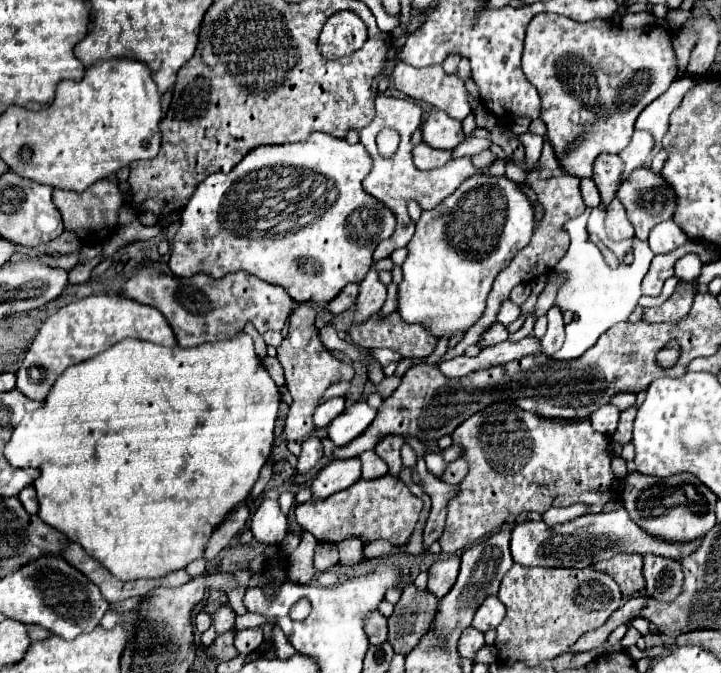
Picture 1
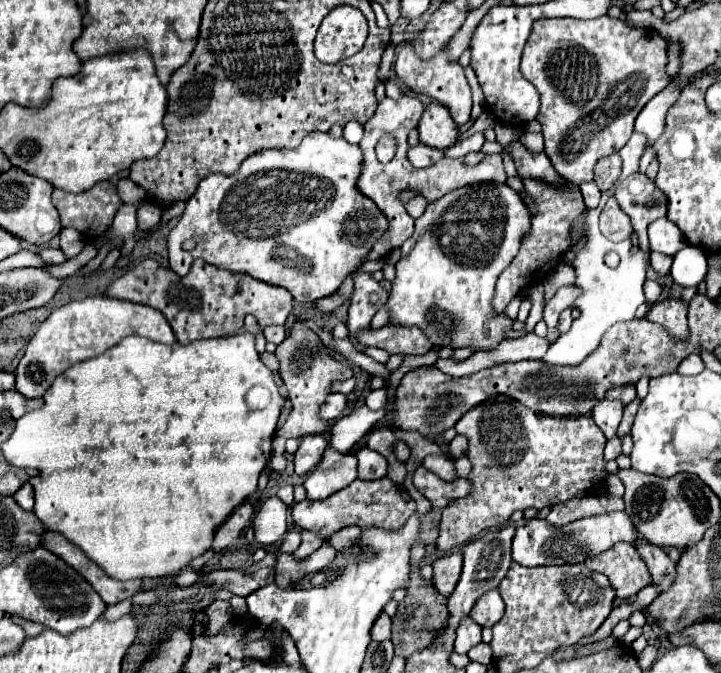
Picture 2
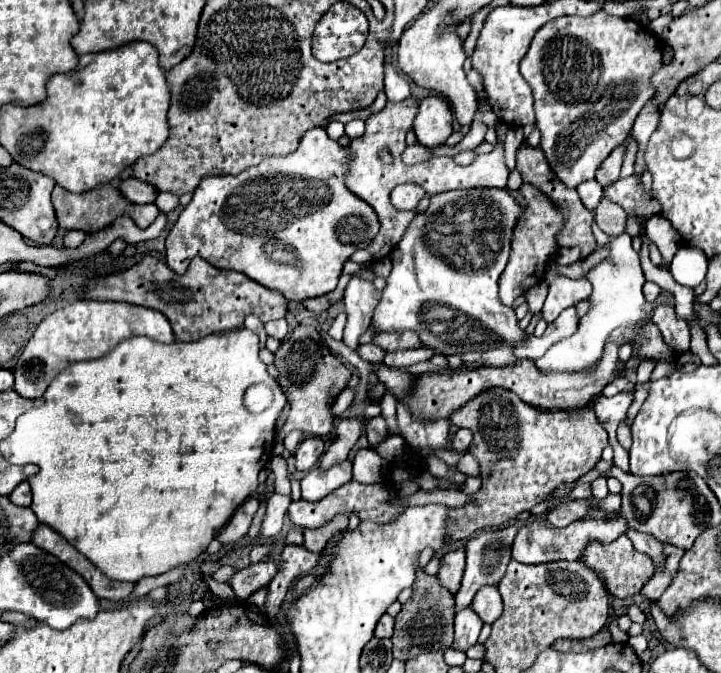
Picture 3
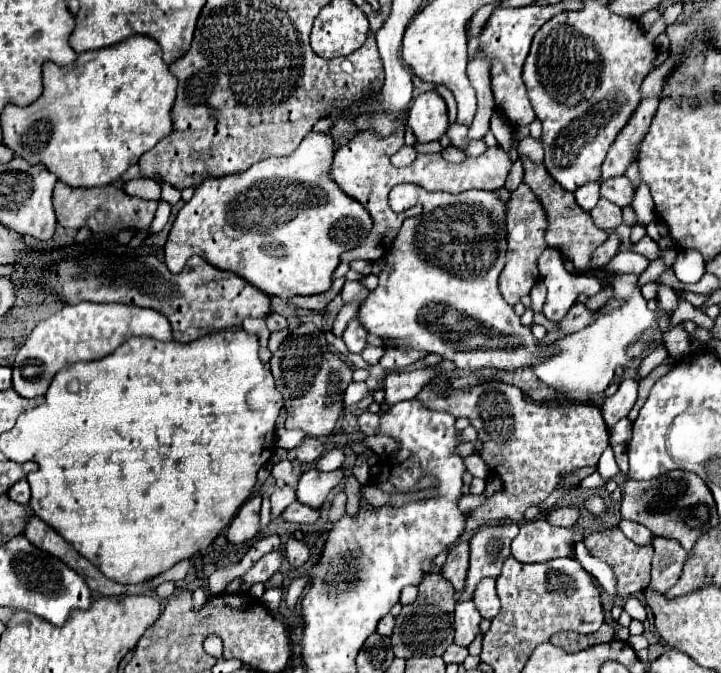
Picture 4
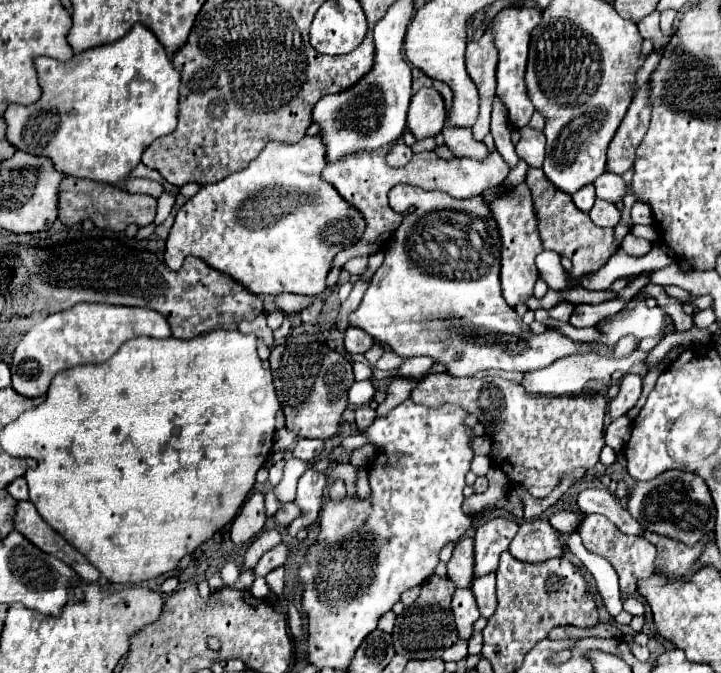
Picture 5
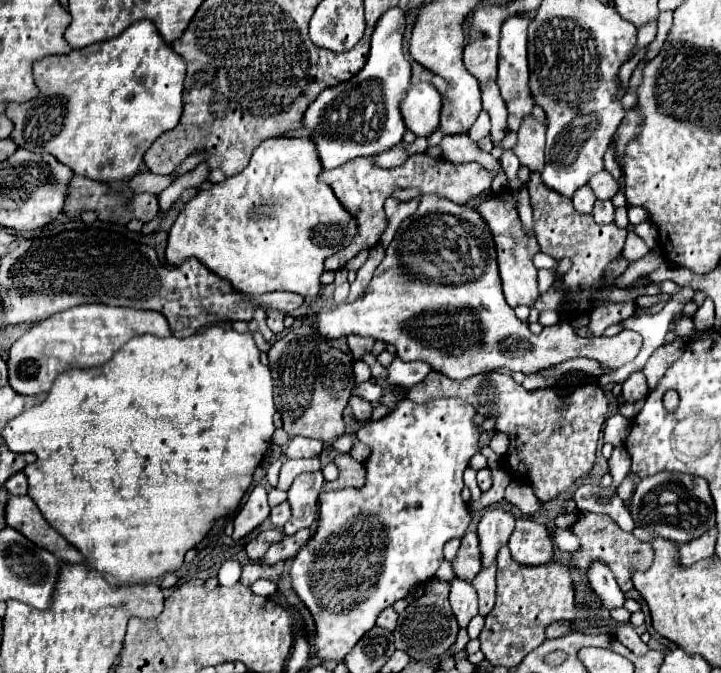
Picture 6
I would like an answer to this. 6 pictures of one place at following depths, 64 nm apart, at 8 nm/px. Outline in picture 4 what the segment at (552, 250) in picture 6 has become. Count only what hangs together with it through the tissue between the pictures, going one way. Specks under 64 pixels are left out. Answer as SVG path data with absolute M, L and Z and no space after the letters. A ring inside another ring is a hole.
M520 156L520 162L524 166L524 182L534 190L534 194L540 198L546 214L548 214L548 230L546 230L546 242L548 246L568 254L574 262L576 270L584 270L590 262L592 252L606 242L606 232L598 230L598 226L594 224L592 216L588 212L584 212L578 202L574 200L574 194L564 190L550 174L546 174L546 166L534 164L532 160L526 160L526 156Z

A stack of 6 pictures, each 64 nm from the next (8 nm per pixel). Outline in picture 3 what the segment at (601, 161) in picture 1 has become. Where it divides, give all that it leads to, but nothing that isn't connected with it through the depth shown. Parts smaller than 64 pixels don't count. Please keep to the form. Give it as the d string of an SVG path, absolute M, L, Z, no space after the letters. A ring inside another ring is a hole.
M618 146L598 168L596 172L596 180L598 184L602 184L602 188L610 186L614 180L618 180L620 176L620 168L622 168L622 156L624 156L624 146Z

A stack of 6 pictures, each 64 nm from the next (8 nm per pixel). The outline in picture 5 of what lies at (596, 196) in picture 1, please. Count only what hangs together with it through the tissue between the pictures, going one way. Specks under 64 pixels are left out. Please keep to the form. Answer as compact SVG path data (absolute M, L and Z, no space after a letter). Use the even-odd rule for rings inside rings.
M586 184L586 188L580 188L574 196L572 196L574 204L582 210L582 212L590 212L590 208L596 202L596 192L594 192L594 184Z

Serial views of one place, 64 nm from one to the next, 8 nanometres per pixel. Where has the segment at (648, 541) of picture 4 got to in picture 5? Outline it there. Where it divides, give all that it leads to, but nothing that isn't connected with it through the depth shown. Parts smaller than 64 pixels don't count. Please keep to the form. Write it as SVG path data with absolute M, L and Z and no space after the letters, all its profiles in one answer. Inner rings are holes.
M590 488L580 492L578 496L578 506L584 514L602 514L610 522L614 522L624 534L632 536L644 536L644 528L622 508L618 498L610 490L600 490L600 488Z

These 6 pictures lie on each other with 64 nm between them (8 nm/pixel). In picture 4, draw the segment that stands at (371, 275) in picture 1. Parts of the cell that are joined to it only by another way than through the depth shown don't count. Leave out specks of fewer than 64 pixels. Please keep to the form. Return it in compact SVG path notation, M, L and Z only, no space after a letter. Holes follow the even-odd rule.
M346 282L344 288L342 288L342 292L340 292L344 304L350 304L350 302L364 304L364 300L366 300L368 294L370 294L370 290L364 284L360 284L360 282ZM352 318L344 330L342 340L346 342L350 352L362 352L366 346L366 330L362 328L362 324L358 324L358 318Z

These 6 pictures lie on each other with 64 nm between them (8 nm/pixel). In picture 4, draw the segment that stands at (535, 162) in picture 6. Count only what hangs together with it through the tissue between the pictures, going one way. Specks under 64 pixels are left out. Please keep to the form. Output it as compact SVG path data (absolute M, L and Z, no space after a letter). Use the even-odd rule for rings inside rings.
M528 136L528 138L522 138L520 144L518 144L518 154L520 156L528 156L530 160L534 162L540 162L542 156L544 156L544 150L542 150L542 142Z

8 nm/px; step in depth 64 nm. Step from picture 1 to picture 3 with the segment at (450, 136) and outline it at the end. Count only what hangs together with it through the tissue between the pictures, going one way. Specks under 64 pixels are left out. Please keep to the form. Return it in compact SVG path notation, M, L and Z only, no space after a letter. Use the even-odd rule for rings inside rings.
M438 96L420 100L418 116L414 120L414 132L422 146L428 148L442 146L448 140L448 136L454 132L452 112L448 102L440 100Z

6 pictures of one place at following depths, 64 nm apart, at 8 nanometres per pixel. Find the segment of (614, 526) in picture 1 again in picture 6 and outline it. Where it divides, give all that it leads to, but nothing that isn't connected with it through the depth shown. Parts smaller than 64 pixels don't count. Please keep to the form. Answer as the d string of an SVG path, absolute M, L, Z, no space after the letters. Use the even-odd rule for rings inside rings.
M528 518L516 520L516 528L510 536L508 548L512 552L512 558L526 566L546 564L554 556L554 544L548 528Z

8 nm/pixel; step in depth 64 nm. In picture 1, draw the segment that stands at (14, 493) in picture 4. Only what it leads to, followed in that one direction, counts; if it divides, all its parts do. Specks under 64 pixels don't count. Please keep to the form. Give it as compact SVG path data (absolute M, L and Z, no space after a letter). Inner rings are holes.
M28 486L28 488L24 488L22 492L20 492L20 502L24 504L24 508L26 508L26 512L30 512L30 514L36 514L38 512L38 500L36 500L36 490L32 488L32 486Z

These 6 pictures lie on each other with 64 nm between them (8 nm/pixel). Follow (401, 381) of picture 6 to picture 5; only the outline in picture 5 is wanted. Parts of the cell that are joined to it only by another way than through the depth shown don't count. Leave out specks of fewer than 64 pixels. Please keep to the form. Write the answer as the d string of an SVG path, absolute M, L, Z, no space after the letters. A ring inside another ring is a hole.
M416 356L416 358L408 358L400 370L398 376L404 378L420 378L424 372L428 372L428 368L434 364L434 360L430 360L430 356Z

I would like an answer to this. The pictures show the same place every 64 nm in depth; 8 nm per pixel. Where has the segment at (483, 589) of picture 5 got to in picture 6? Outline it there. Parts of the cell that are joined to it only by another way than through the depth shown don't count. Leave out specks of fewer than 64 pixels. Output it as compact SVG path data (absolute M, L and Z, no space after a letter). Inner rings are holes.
M496 564L480 570L480 574L472 580L472 586L478 594L480 614L488 616L494 608L494 602L496 602Z

